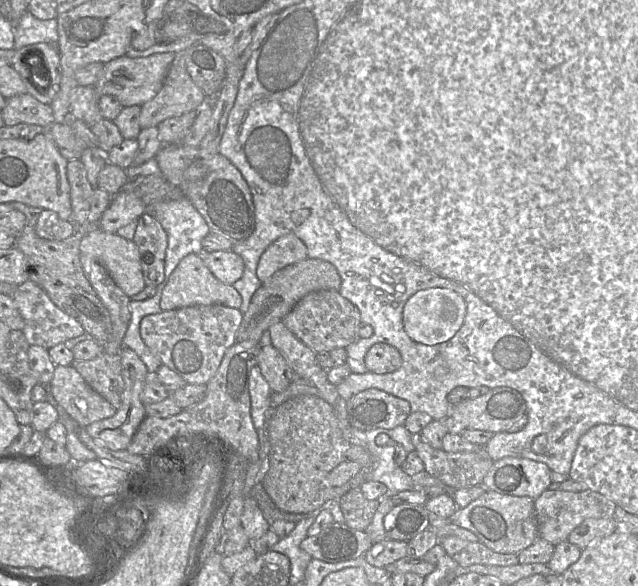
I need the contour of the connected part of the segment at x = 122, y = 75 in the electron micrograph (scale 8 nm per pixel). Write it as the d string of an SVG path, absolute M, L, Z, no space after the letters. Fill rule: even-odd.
M168 52L156 53L148 57L130 58L123 56L115 58L104 64L103 74L94 88L99 96L115 96L123 107L142 106L155 97L162 88L175 54Z

